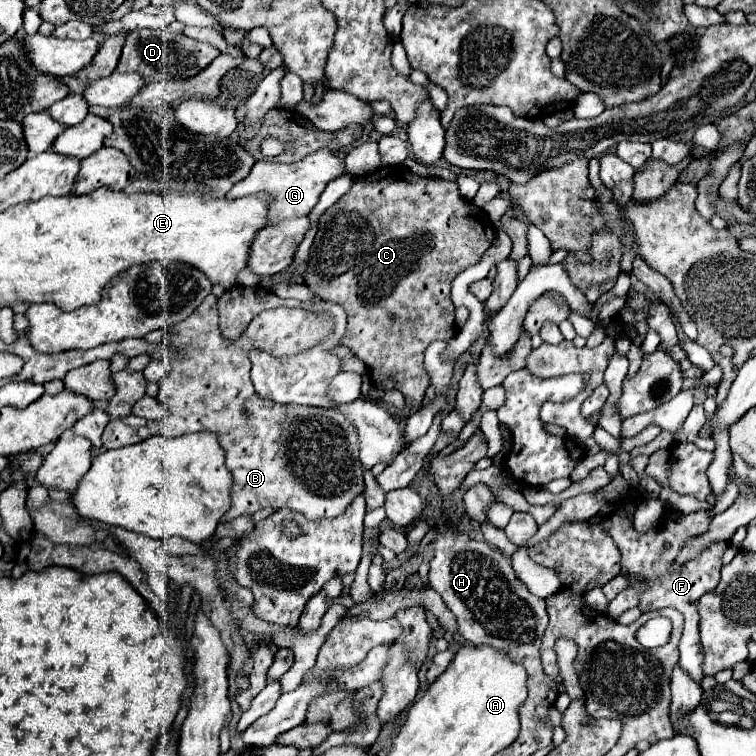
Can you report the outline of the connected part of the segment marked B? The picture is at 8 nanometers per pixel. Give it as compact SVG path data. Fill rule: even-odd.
M208 294L206 296L206 302L202 302L202 306L198 306L198 310L194 310L194 314L190 314L188 318L184 318L182 322L174 324L174 326L166 326L166 340L164 340L164 346L168 350L168 354L178 354L178 360L172 360L172 366L170 370L166 372L166 376L160 380L160 392L158 392L158 400L160 404L166 408L168 416L164 422L158 422L152 426L152 434L148 432L146 436L154 436L154 434L162 434L162 436L184 436L184 434L190 434L190 432L200 432L200 430L208 430L208 432L214 432L220 440L220 446L226 450L226 466L228 470L232 472L232 506L230 510L220 518L220 522L230 522L238 516L252 516L254 512L262 510L262 508L290 508L290 510L298 510L302 512L306 518L310 520L318 520L318 518L336 518L340 516L348 506L350 502L364 490L364 480L362 480L362 466L360 466L360 458L358 458L358 434L356 434L356 428L350 424L350 420L340 414L338 410L330 410L330 408L314 408L314 406L298 406L298 404L276 404L276 402L270 402L270 400L262 400L256 392L254 392L254 386L252 386L252 380L250 380L250 350L252 348L260 348L260 350L266 350L266 352L272 352L276 356L288 356L288 354L300 354L300 352L306 352L314 346L318 346L324 338L328 338L334 330L334 318L326 312L310 312L310 310L304 310L304 308L276 308L276 310L266 310L262 312L260 316L256 316L252 322L250 322L250 328L236 340L226 340L222 338L219 328L219 315L218 308L216 308L216 302L218 298L214 294Z

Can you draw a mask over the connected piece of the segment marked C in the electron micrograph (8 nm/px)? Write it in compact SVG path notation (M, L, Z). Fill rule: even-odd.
M406 166L380 168L354 178L352 188L322 214L310 248L304 282L316 296L344 306L348 330L342 346L366 362L372 384L380 390L400 390L408 406L420 406L430 386L430 376L422 364L424 350L430 342L450 340L458 332L450 284L456 274L480 260L494 236L496 230L486 212L460 196L456 182L422 178Z

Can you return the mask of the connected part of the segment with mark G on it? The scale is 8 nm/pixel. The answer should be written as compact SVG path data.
M318 150L310 156L306 156L300 162L294 164L280 164L280 162L256 162L250 170L250 174L232 186L232 190L226 194L226 198L242 198L248 194L268 192L272 198L270 210L268 210L268 224L278 224L286 218L298 218L308 216L310 210L316 206L320 194L324 192L326 184L338 176L344 174L344 162L338 158L332 150Z

